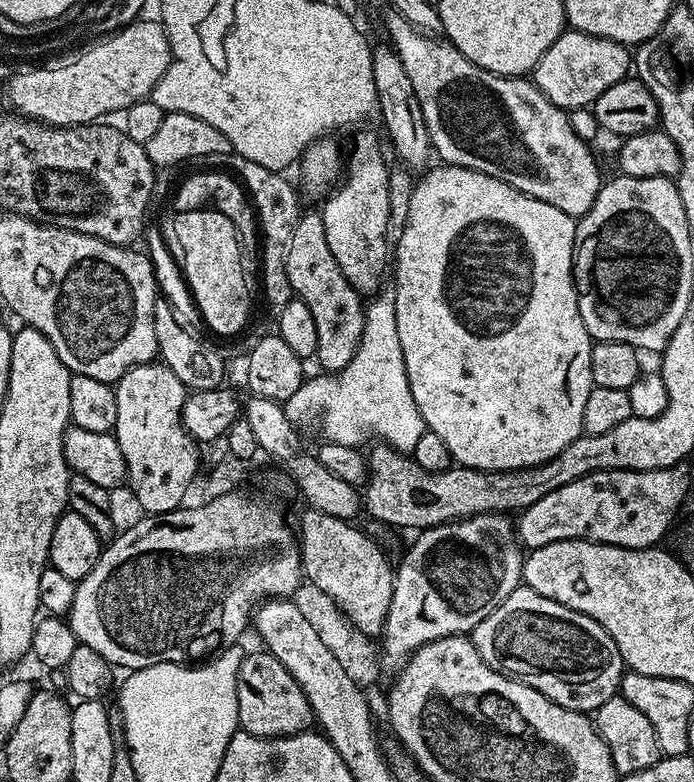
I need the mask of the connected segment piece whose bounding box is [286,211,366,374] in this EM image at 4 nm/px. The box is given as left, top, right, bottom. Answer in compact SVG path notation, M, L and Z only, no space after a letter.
M305 211L294 226L286 254L286 274L293 293L310 306L310 315L314 317L318 329L315 359L320 360L325 373L341 372L350 358L354 358L358 342L362 342L366 300L361 292L350 286L346 274L342 274L342 266L334 262L334 254L330 254L330 246L326 246L326 226L319 211Z

